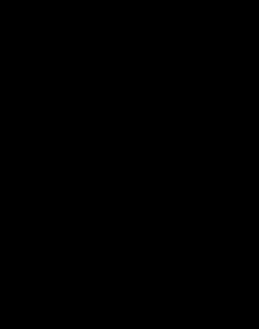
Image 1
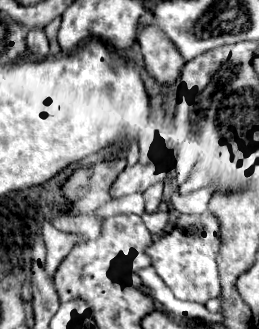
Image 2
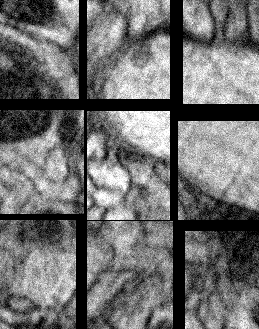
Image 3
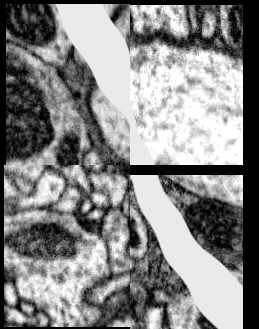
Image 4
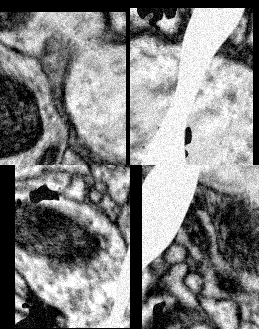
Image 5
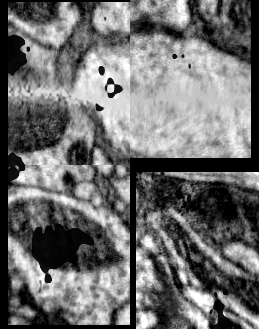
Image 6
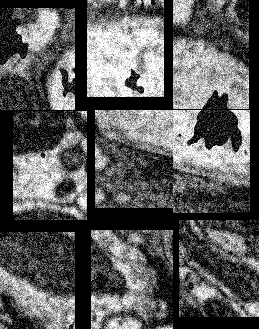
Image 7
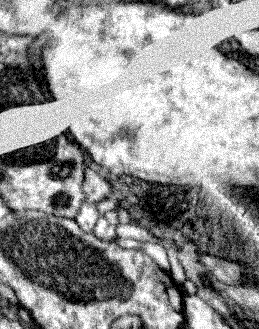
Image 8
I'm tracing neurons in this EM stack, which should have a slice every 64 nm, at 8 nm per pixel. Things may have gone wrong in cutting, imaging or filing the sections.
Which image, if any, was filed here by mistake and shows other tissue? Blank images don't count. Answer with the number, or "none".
none

